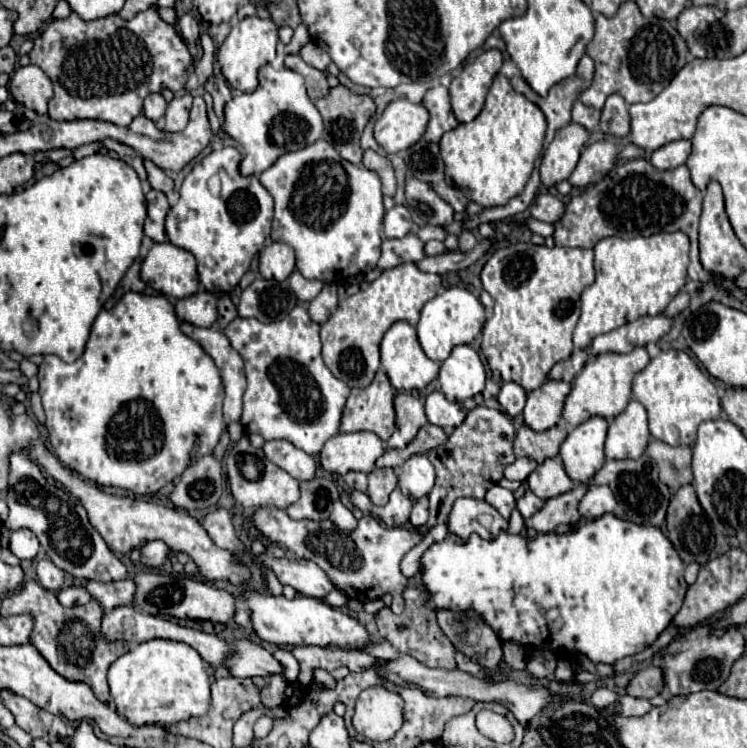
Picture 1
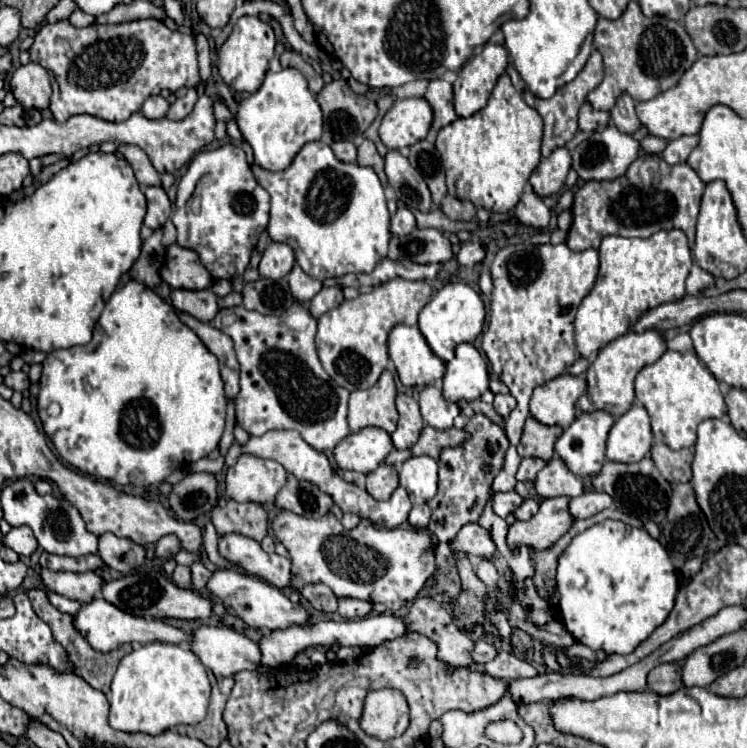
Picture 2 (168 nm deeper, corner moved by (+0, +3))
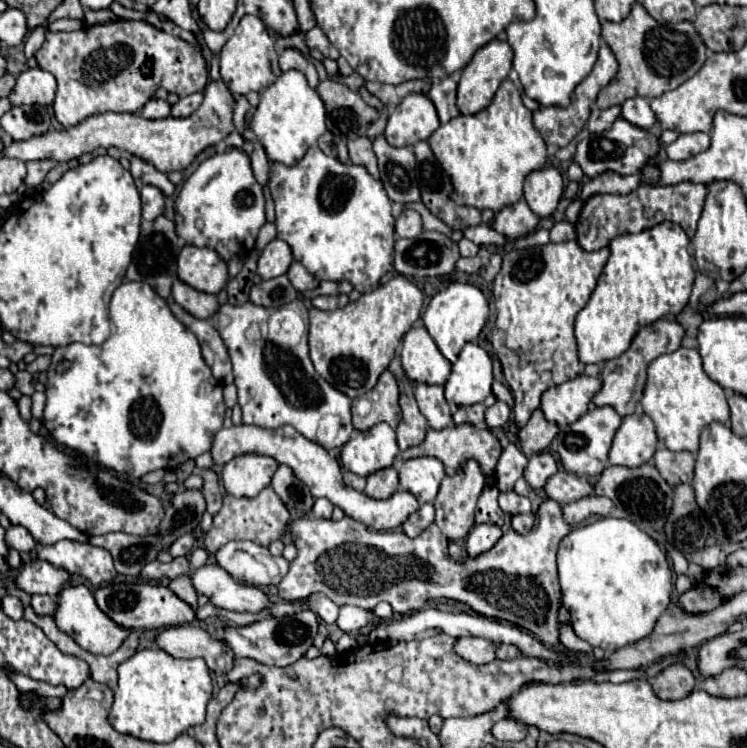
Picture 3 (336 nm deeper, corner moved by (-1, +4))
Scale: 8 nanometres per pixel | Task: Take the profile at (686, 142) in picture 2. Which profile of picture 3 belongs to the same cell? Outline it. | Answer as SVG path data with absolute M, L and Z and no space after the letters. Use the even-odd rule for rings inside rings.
M686 133L680 135L674 143L666 145L666 155L672 161L684 161L692 155L698 155L710 147L710 135L708 133Z

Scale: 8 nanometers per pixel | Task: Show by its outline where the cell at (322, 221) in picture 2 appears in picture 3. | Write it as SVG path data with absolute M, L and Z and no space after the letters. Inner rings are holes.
M310 147L292 167L272 163L268 187L276 203L278 239L290 245L294 259L318 281L348 281L360 293L370 293L380 285L384 273L394 271L394 217L390 213L390 199L380 180L372 177L367 169L354 163L340 163L324 155L318 147Z

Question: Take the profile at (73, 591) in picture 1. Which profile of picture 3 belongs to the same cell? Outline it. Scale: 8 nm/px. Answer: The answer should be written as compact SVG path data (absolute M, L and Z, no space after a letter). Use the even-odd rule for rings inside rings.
M34 595L32 609L36 615L52 615L54 613L54 599L50 595Z

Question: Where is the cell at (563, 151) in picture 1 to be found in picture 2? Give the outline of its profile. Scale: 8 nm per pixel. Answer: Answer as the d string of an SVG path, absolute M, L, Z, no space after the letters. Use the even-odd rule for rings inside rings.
M565 146L555 148L551 156L541 160L539 166L533 170L529 184L541 198L555 196L561 192L569 168L571 168L571 152Z

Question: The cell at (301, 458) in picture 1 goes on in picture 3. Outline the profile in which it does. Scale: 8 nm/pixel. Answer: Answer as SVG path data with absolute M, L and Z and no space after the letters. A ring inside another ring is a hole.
M232 425L232 427L222 427L220 431L216 431L212 435L212 459L216 465L226 465L230 459L238 457L240 453L258 453L258 455L268 455L268 457L274 457L278 463L284 463L288 465L294 475L308 485L310 493L314 499L318 497L326 497L330 499L336 507L340 507L344 511L344 515L364 523L366 527L370 529L376 529L376 531L390 531L390 529L396 529L400 527L412 513L416 513L420 509L418 501L414 495L410 495L408 491L402 491L398 489L390 499L384 499L384 501L378 501L378 499L372 499L368 497L366 493L360 493L360 491L354 491L350 487L344 485L342 481L342 471L340 471L340 465L334 457L328 455L328 451L302 437L298 431L294 431L294 427L290 425L284 425L284 427L278 427L278 429L262 429L262 427L256 427L256 425Z

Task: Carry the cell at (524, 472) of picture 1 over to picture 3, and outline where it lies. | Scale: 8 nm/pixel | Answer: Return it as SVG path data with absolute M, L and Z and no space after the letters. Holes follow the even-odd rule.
M542 451L538 455L532 455L526 469L524 469L524 479L532 489L540 489L546 485L546 481L558 471L554 457L548 451Z

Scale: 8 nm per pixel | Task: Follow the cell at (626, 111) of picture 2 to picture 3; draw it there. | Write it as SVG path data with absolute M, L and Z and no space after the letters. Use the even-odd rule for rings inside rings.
M632 97L622 105L622 117L636 127L648 129L656 123L656 113L650 109L650 99Z

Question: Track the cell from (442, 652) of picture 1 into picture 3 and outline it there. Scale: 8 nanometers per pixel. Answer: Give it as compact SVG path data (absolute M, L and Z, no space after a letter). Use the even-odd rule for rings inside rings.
M460 637L454 649L466 661L476 663L476 665L482 665L482 663L490 663L490 661L496 659L498 645L494 645L492 641L486 641L482 637Z

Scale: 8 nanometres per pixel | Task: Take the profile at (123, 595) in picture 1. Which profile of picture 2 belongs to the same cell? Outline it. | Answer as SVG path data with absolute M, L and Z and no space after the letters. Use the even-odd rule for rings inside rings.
M41 570L41 578L45 586L57 594L79 600L81 604L89 604L105 586L105 580L97 572L49 572Z

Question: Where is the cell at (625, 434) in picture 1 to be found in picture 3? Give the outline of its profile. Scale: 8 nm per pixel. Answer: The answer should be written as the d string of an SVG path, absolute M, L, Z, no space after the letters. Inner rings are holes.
M632 413L622 419L620 429L612 441L610 463L624 467L640 467L648 463L656 451L654 423L644 413Z

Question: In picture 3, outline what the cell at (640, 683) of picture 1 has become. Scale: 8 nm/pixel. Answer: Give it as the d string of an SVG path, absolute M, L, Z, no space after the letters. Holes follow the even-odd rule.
M674 663L674 665L666 667L654 679L650 679L650 683L654 687L654 693L660 699L668 699L668 701L684 699L696 687L696 679L694 679L692 671L686 669L682 663Z

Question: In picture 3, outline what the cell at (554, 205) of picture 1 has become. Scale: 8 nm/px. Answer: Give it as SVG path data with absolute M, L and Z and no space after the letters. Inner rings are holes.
M520 199L518 203L508 205L500 213L496 213L490 227L508 239L518 239L532 233L538 227L538 221L538 215L534 215L526 201Z

